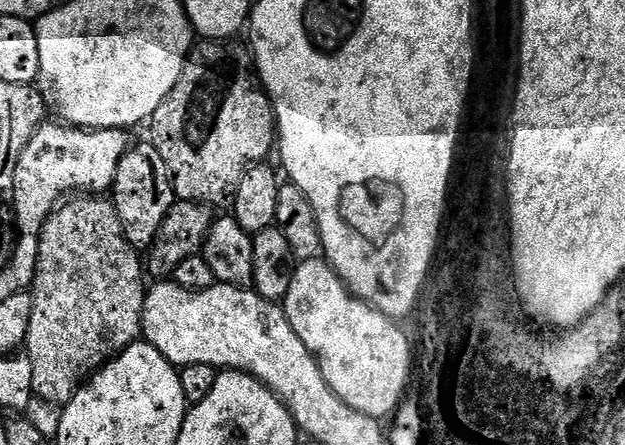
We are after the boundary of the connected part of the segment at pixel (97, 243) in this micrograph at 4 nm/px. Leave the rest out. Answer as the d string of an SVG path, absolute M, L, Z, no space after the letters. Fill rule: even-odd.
M74 196L59 205L38 242L33 310L24 346L32 364L33 391L49 392L59 404L69 402L86 379L142 334L144 262L124 235L113 201L102 198Z

